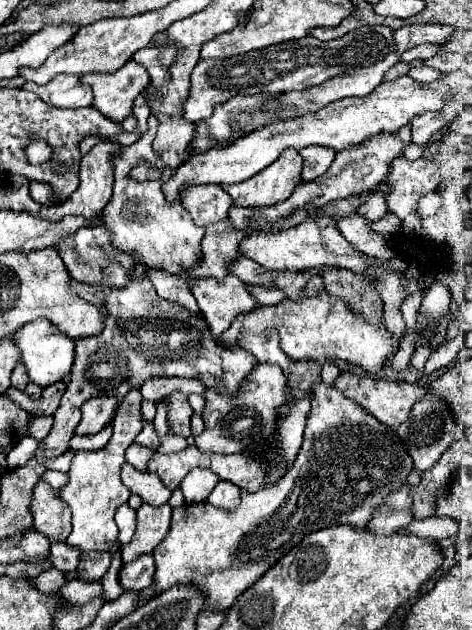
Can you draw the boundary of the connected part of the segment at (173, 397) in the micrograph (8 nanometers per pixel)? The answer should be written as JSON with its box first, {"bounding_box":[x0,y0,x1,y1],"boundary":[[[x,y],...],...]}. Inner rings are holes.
{"bounding_box":[166,392,192,438],"boundary":[[[172,392],[166,396],[168,402],[168,428],[172,434],[182,434],[184,438],[190,436],[190,418],[192,408],[188,404],[188,396],[182,392]]]}

